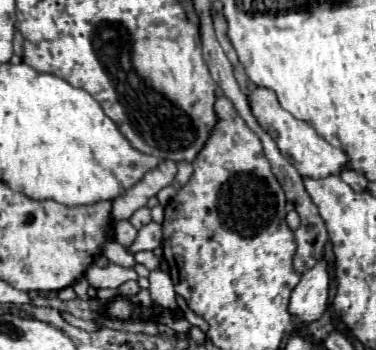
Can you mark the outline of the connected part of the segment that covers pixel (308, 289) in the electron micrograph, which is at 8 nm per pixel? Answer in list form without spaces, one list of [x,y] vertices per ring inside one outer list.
[[[324,260],[302,274],[288,302],[288,314],[292,316],[294,324],[314,322],[324,314],[328,302],[328,282],[330,278]]]

